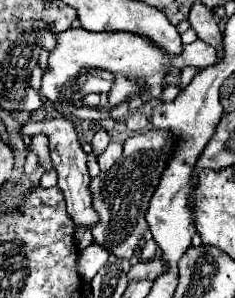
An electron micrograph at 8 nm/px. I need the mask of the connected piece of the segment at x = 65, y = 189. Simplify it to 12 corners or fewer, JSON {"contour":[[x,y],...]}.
{"contour":[[66,118],[28,120],[22,136],[46,134],[68,216],[94,228],[88,158]]}

